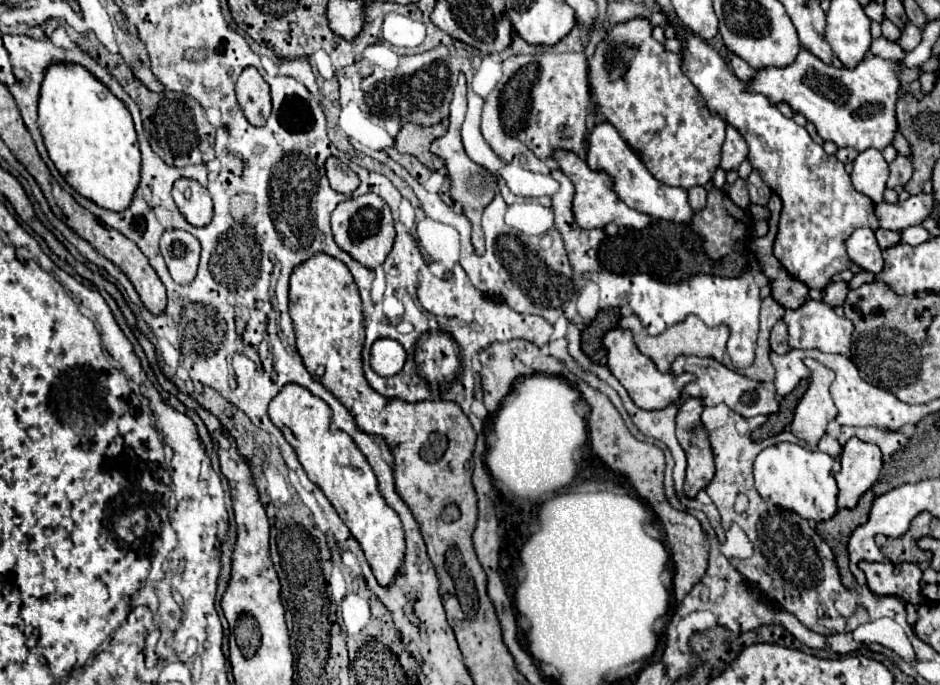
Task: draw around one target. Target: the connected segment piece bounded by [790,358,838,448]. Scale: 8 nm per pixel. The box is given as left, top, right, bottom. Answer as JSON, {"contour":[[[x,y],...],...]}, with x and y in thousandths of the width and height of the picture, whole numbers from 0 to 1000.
{"contour":[[[857,523],[855,531],[862,537],[862,561],[847,593],[840,628],[845,636],[868,654],[879,631],[879,619],[891,604],[881,572],[887,543],[864,523]]]}

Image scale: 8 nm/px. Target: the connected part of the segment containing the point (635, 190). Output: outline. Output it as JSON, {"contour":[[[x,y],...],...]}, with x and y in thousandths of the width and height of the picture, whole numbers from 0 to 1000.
{"contour":[[[643,178],[630,190],[626,201],[626,242],[634,251],[645,251],[651,260],[651,274],[666,301],[709,324],[734,327],[738,309],[732,298],[732,280],[728,274],[715,274],[700,266],[679,234],[679,228],[670,219],[670,213],[664,207],[664,201],[651,181]]]}

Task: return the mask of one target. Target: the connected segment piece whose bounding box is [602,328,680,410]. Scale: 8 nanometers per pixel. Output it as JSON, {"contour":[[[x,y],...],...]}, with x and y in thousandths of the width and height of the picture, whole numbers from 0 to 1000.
{"contour":[[[651,479],[640,493],[640,505],[645,508],[645,517],[647,517],[647,537],[649,537],[649,543],[668,569],[670,581],[674,584],[674,590],[679,596],[683,596],[683,599],[702,599],[702,596],[706,596],[706,593],[711,593],[711,590],[721,584],[723,569],[717,564],[717,549],[698,540],[694,526],[689,520],[685,520],[677,508],[677,502],[672,499],[672,485],[670,482]]]}

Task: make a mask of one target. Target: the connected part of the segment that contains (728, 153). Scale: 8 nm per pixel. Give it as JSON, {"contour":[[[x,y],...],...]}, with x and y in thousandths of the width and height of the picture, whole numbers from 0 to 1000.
{"contour":[[[772,187],[772,204],[768,210],[768,234],[766,234],[766,245],[770,251],[777,248],[785,248],[785,242],[794,234],[796,228],[796,213],[791,207],[791,201],[779,187]]]}

